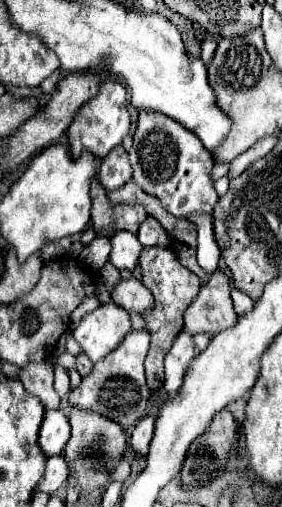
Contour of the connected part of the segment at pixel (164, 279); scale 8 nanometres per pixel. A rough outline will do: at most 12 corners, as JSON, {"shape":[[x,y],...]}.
{"shape":[[143,248],[141,282],[155,296],[147,386],[159,390],[163,360],[183,330],[199,278],[175,250]]}

